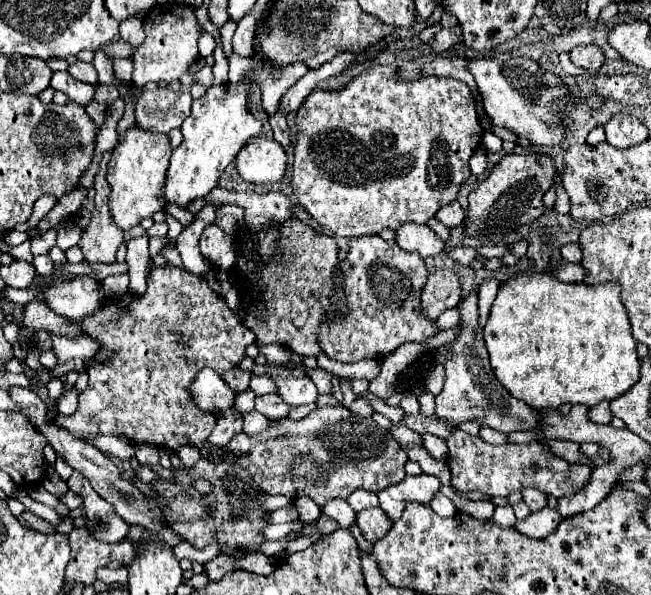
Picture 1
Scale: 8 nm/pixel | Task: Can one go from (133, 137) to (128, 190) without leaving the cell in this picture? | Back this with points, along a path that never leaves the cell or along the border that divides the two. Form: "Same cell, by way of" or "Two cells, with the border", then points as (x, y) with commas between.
Same cell, by way of (137, 174)

